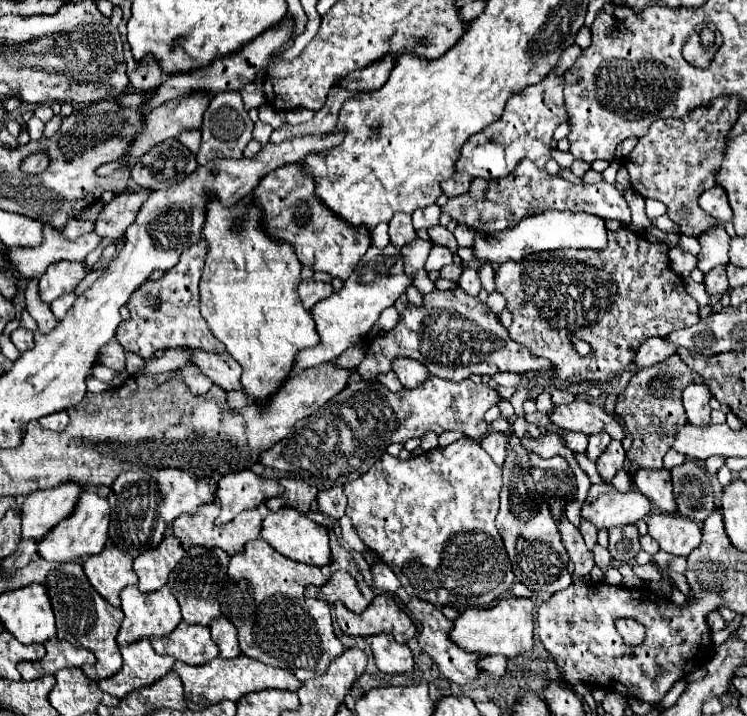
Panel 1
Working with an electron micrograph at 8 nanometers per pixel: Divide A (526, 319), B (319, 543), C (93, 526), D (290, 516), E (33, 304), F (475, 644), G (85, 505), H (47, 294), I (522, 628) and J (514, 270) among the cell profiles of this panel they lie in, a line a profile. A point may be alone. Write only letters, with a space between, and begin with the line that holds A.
A J
B D
C G
E
F I
H

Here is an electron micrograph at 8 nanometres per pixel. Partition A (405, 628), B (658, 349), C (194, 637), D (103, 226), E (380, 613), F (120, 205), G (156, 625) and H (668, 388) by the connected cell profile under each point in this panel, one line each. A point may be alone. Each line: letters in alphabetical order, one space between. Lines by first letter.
A E
B
C
D F
G
H

